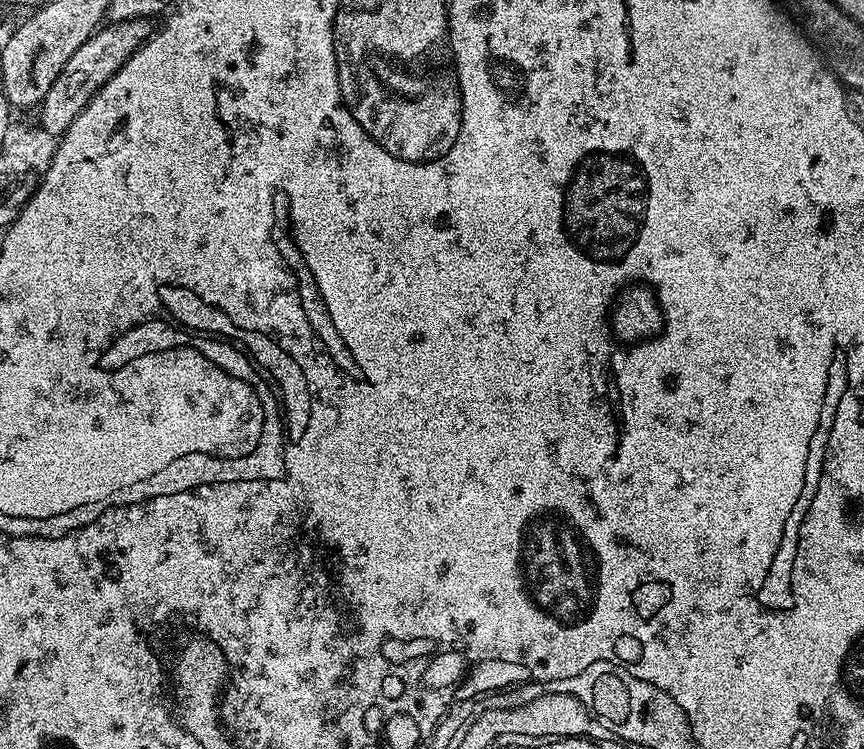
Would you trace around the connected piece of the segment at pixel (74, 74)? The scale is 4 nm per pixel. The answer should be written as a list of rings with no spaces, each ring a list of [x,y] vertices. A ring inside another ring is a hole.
[[[151,19],[127,20],[126,22],[108,22],[96,28],[88,41],[70,55],[66,66],[62,67],[58,78],[47,91],[45,98],[38,105],[40,112],[39,127],[57,137],[63,136],[66,129],[87,106],[90,98],[106,84],[106,82],[122,70],[124,63],[152,37],[154,24]]]

